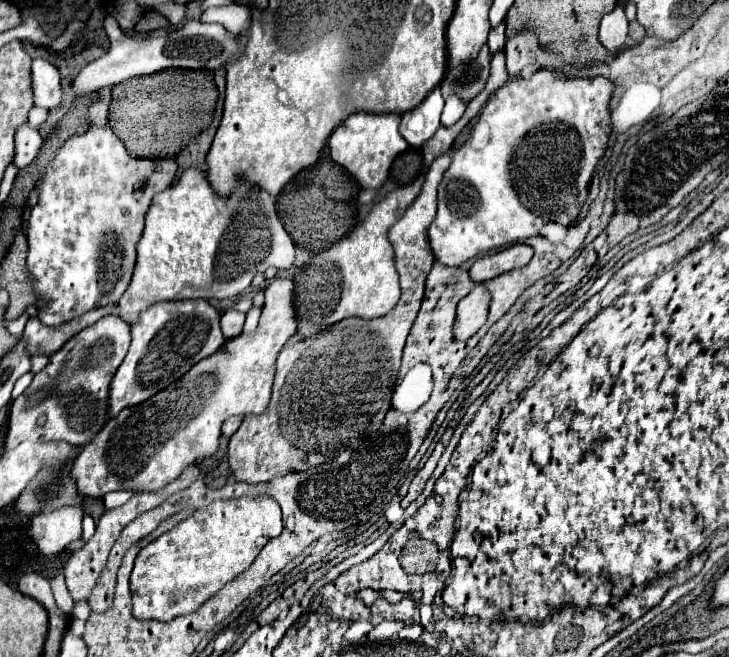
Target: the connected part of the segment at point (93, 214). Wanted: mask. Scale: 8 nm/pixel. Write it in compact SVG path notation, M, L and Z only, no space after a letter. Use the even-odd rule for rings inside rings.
M90 127L82 135L68 137L52 163L42 171L38 181L38 203L32 207L30 219L26 223L26 263L36 281L34 291L46 299L46 305L38 309L42 323L60 325L122 297L134 273L136 245L140 241L144 217L150 209L152 197L174 181L176 169L178 167L174 159L132 157L110 127Z

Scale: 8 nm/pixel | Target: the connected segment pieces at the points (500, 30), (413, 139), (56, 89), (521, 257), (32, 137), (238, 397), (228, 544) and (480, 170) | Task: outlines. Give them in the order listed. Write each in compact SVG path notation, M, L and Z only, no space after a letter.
M500 23L496 29L490 31L488 35L488 47L490 47L490 55L496 55L498 51L504 49L506 43L506 35L504 35L504 23Z
M436 87L430 95L426 95L426 99L416 109L402 115L400 123L402 137L412 147L422 147L422 143L426 143L440 127L442 107L444 107L444 97L440 87Z
M34 59L32 63L32 89L34 89L34 105L44 109L52 109L60 103L60 73L46 59Z
M516 243L512 247L506 247L498 253L492 253L492 255L484 255L480 259L476 259L470 267L470 279L472 281L486 281L486 279L494 279L506 271L512 271L512 269L518 269L518 267L524 267L530 263L534 251L530 245L524 245L524 243Z
M28 123L20 125L16 131L16 155L14 155L14 165L18 169L24 169L26 165L32 163L32 159L38 155L42 147L42 137L38 129L30 127Z
M274 279L266 287L266 303L252 335L242 333L228 339L212 357L202 359L180 381L110 419L74 459L72 477L78 493L102 497L118 489L158 491L188 465L218 451L220 427L228 417L262 413L270 401L274 361L284 343L296 333L292 289L292 279Z
M266 495L218 501L194 511L138 553L130 575L132 615L138 619L170 621L196 611L228 581L246 571L262 547L280 533L280 505Z
M536 71L528 79L518 77L518 79L508 81L506 85L502 85L482 107L468 141L454 153L454 159L452 159L450 167L446 169L444 179L438 187L438 215L436 215L436 219L434 219L434 223L430 225L430 231L428 231L428 241L430 241L430 247L434 251L436 261L440 261L444 265L450 265L450 267L458 267L460 263L476 257L478 253L498 249L498 247L506 247L506 245L510 245L514 241L520 241L520 239L534 237L534 235L540 233L542 225L546 225L546 223L554 221L554 223L560 223L560 225L570 225L578 217L580 207L584 205L584 199L586 199L586 193L588 193L588 181L592 179L592 171L594 171L594 167L596 167L598 159L602 157L602 153L606 149L606 143L608 143L608 135L610 135L610 129L608 129L608 121L610 121L608 101L610 101L612 87L614 85L604 77L568 81L560 75L560 71Z

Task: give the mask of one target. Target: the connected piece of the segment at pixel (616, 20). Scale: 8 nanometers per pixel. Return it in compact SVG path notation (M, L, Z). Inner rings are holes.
M616 7L608 15L602 17L600 23L600 41L606 49L622 49L628 39L628 19L622 7Z

